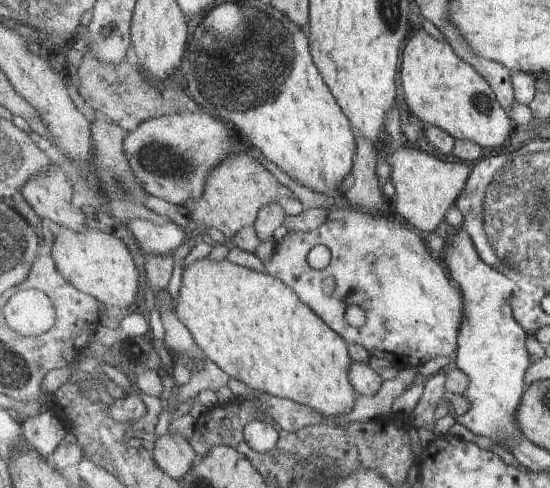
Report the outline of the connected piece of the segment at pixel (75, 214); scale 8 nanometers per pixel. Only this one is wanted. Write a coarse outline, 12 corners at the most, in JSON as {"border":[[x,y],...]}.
{"border":[[64,170],[27,180],[21,194],[40,218],[80,231],[86,216],[72,204]]}

